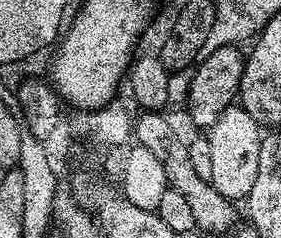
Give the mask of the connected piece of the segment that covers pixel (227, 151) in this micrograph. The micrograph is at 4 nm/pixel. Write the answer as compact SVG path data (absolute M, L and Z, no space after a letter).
M231 103L209 126L210 138L206 141L206 153L210 156L208 180L220 191L220 195L238 203L249 198L252 186L256 183L256 171L260 168L260 147L263 134L258 127L258 119L249 108Z

